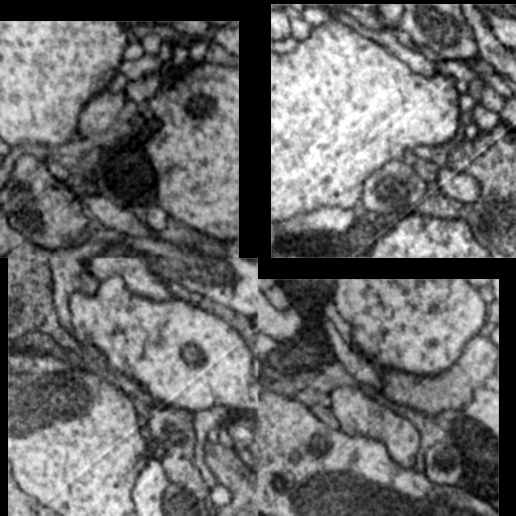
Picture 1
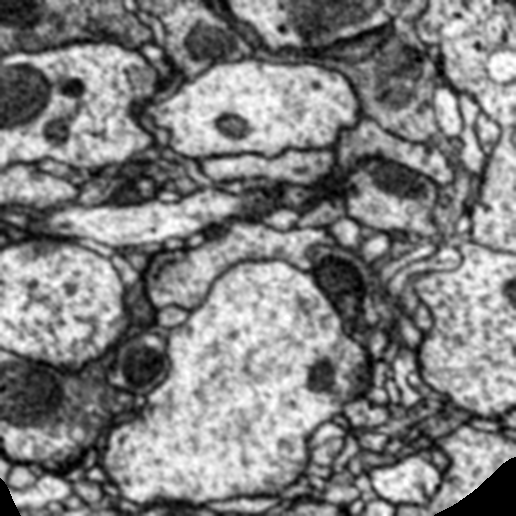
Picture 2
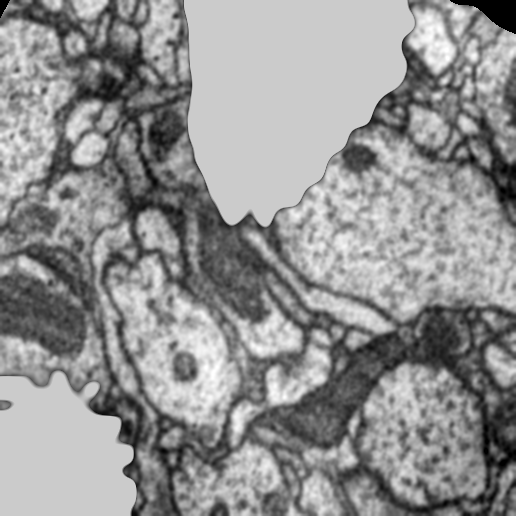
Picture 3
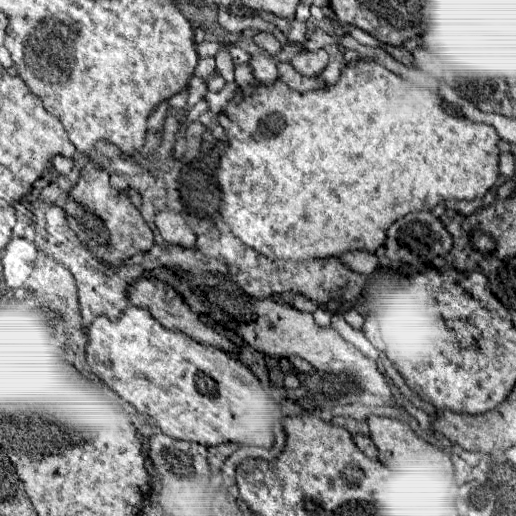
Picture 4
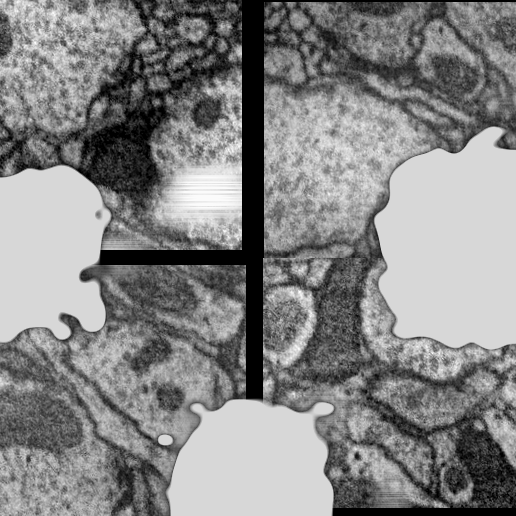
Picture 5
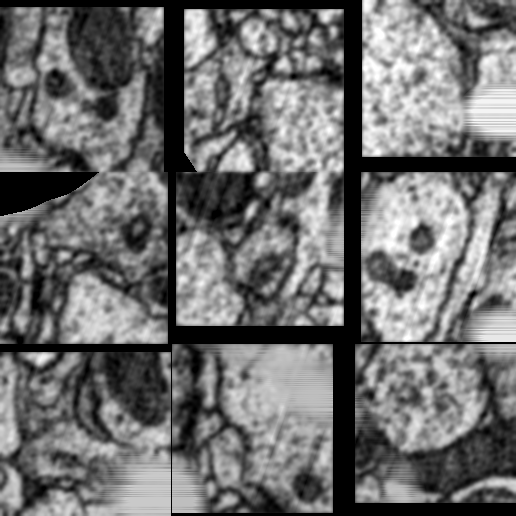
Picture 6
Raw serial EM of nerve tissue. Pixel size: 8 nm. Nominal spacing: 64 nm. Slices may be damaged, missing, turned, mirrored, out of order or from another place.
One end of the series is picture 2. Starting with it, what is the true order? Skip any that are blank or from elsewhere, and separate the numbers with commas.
2, 4, 1, 3, 5, 6

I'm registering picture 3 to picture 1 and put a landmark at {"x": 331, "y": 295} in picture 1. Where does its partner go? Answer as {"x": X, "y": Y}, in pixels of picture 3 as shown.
{"x": 365, "y": 387}

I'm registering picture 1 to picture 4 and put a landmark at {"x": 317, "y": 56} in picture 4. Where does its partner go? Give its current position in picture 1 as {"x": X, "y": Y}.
{"x": 276, "y": 16}

